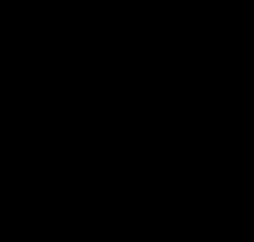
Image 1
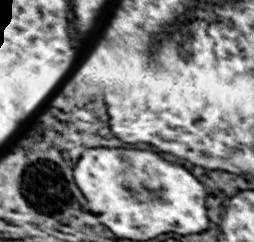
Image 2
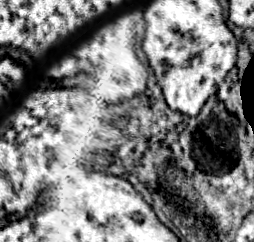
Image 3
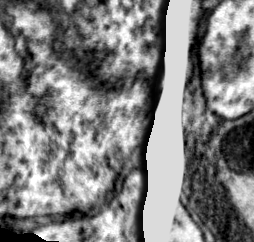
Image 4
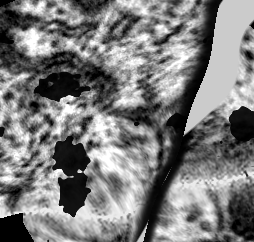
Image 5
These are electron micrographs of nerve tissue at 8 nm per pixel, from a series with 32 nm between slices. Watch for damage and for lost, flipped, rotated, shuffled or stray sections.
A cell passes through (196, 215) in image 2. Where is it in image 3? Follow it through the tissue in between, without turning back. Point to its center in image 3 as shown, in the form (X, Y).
(190, 50)

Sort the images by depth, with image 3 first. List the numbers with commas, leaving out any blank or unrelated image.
3, 2, 4, 5

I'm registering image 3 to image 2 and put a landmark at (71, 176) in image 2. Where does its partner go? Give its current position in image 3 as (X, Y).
(195, 119)

